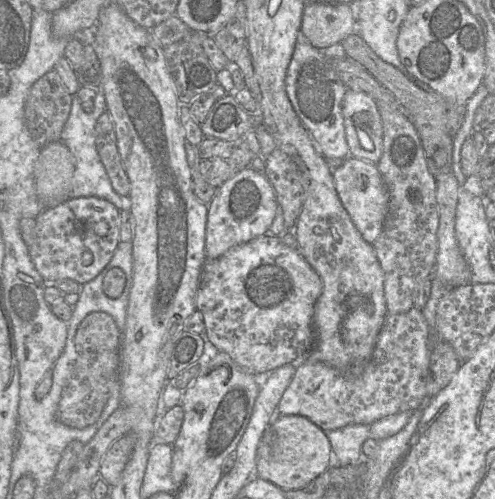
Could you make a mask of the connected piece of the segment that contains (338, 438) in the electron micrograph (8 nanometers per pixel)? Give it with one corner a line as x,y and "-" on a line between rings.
351,424
335,430
326,430
333,460
340,466
359,463
363,458
362,444
370,437
370,426
366,424

